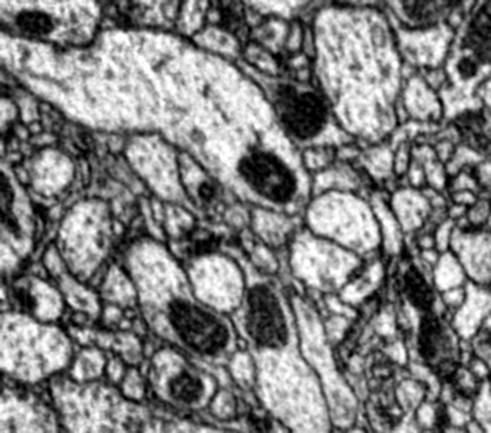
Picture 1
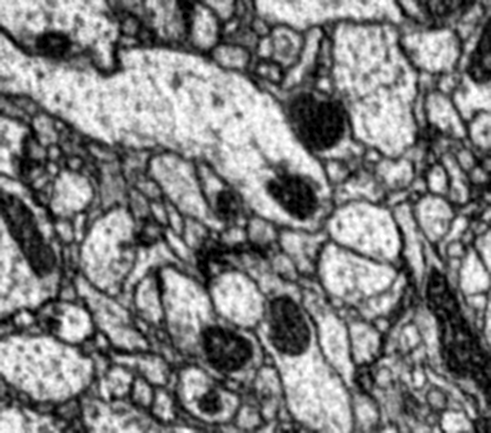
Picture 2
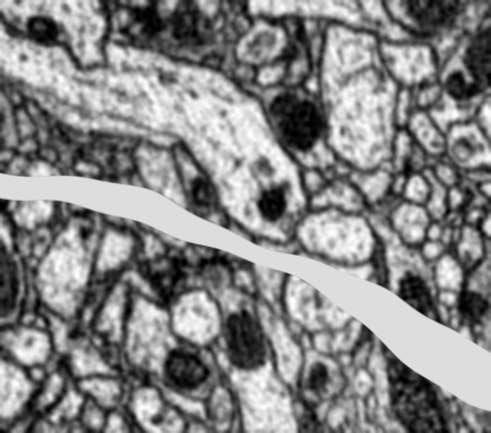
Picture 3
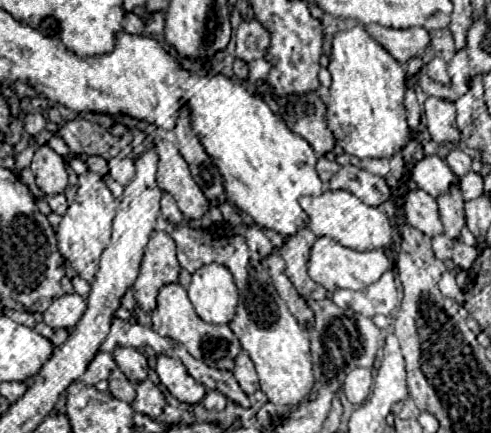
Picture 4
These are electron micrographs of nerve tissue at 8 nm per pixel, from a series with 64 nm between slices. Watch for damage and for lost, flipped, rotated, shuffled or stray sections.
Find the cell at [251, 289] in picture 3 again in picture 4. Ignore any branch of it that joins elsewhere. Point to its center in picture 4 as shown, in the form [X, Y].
[256, 238]

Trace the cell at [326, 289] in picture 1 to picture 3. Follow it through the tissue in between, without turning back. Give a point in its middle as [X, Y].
[315, 307]

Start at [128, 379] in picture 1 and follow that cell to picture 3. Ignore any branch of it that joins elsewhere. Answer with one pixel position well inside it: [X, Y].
[116, 432]

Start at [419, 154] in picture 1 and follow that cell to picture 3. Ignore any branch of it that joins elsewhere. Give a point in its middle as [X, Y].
[437, 206]

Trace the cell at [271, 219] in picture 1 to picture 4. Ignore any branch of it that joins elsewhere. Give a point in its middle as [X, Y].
[297, 252]

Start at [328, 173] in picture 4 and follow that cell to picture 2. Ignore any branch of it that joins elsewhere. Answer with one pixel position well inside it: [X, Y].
[337, 172]

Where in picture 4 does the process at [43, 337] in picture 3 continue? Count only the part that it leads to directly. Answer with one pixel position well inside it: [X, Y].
[66, 313]

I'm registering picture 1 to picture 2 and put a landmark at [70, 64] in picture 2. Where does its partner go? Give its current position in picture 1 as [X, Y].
[56, 44]

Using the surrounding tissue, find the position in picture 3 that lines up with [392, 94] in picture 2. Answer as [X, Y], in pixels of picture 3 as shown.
[371, 101]

